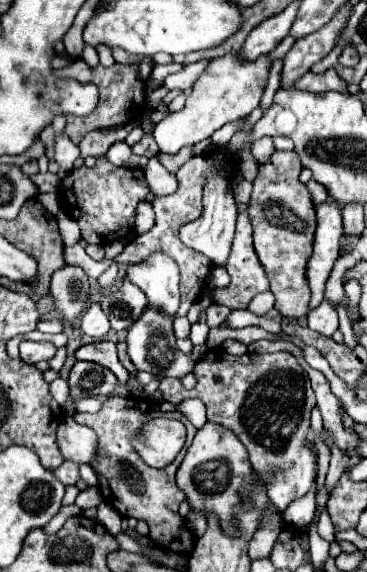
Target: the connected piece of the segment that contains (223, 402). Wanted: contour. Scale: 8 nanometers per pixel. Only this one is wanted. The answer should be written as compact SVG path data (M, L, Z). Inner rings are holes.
M211 348L195 364L199 378L193 390L185 390L177 378L163 378L159 390L165 400L179 404L185 398L199 398L207 406L207 420L229 428L249 452L249 462L257 474L269 482L269 498L279 512L305 496L315 480L313 454L305 442L309 414L315 394L309 376L289 352L231 356L223 348Z

